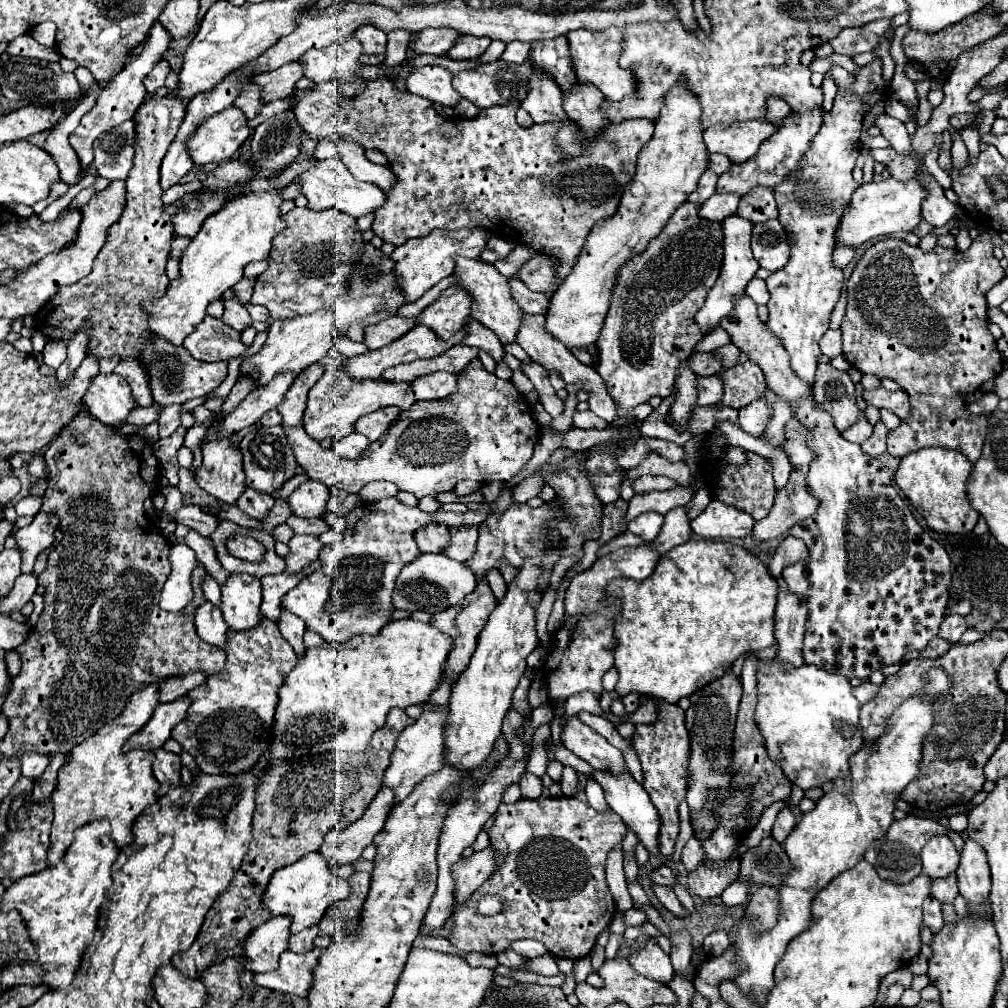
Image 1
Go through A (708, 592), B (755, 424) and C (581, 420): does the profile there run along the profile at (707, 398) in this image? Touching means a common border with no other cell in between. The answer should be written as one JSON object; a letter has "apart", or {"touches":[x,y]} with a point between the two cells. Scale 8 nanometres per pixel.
{"A":"apart","B":"apart","C":"apart"}

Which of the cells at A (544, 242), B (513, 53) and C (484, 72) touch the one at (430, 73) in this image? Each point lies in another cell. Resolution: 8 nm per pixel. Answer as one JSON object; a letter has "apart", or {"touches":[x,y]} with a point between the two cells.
{"A":{"touches":[420,96]},"B":"apart","C":{"touches":[455,88]}}

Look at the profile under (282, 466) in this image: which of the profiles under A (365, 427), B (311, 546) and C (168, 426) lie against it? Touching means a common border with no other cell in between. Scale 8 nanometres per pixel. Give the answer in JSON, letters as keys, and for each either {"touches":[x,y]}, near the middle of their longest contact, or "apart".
{"A":"apart","B":"apart","C":"apart"}

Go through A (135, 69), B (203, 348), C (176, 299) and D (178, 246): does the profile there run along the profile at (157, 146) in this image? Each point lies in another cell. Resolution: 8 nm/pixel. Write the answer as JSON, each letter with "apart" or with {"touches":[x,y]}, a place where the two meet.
{"A":{"touches":[139,106]},"B":{"touches":[200,359]},"C":{"touches":[147,317]},"D":{"touches":[170,246]}}

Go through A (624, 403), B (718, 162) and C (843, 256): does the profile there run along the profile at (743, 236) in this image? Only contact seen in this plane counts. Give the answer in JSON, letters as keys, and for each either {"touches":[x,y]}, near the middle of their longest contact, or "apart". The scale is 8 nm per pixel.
{"A":{"touches":[713,284]},"B":"apart","C":"apart"}

